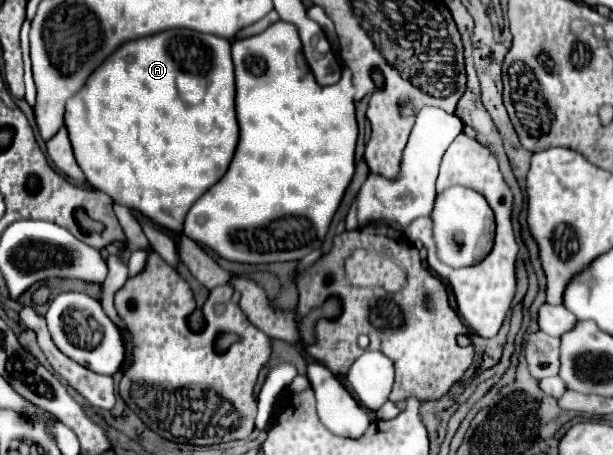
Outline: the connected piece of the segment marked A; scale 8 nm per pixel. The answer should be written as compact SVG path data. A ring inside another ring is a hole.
M164 30L164 32L152 34L152 36L138 38L134 42L128 40L120 48L116 48L92 72L92 76L86 80L82 90L76 92L66 102L64 124L66 124L66 130L70 132L70 142L72 142L78 166L82 168L90 186L108 194L114 202L142 212L144 216L148 216L158 226L182 234L184 218L186 218L190 206L212 184L216 184L224 176L224 172L228 170L228 164L232 160L236 142L238 142L238 122L236 122L236 114L234 114L234 68L232 68L232 58L230 58L230 40L220 38L220 36L212 36L212 34L200 34L200 32L194 32L194 30Z

